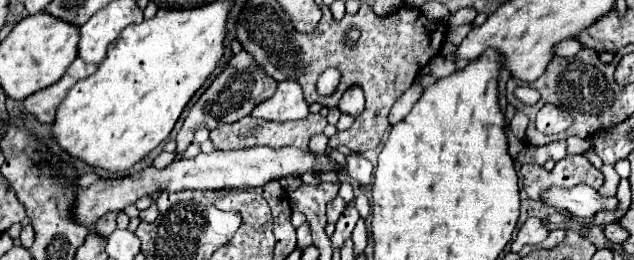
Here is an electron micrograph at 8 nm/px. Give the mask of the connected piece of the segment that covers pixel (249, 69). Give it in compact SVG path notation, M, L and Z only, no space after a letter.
M248 52L234 54L230 58L228 66L224 68L224 72L220 76L216 76L216 80L210 84L210 88L198 98L194 108L188 112L184 124L178 132L178 138L176 138L178 152L184 152L192 144L192 136L198 128L204 128L206 124L232 124L232 122L248 116L254 110L254 106L268 100L274 92L276 92L276 80L272 80L252 60L252 54L248 54Z

